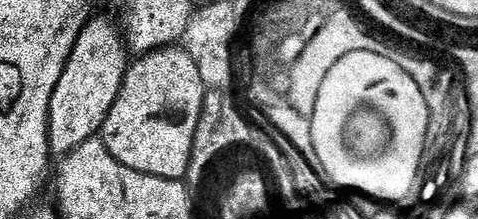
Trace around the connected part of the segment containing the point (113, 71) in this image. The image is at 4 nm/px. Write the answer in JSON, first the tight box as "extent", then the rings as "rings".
{"extent":[48,18,128,152],"rings":[[[94,18],[87,21],[78,34],[78,39],[74,41],[72,52],[66,61],[64,72],[52,92],[50,101],[50,128],[48,138],[51,143],[59,142],[63,146],[63,151],[69,152],[81,142],[95,137],[101,131],[102,121],[108,116],[112,104],[122,87],[122,77],[126,74],[128,65],[127,49],[124,47],[124,38],[119,27],[114,26],[106,18]]]}

